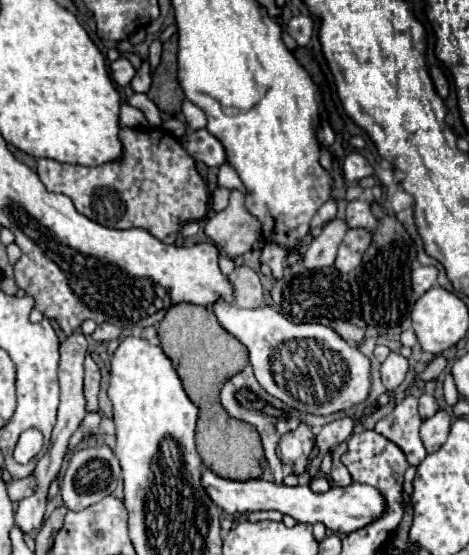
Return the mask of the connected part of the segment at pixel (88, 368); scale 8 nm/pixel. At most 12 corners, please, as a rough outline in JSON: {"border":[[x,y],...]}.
{"border":[[92,356],[84,362],[88,410],[98,410],[100,370]]}

